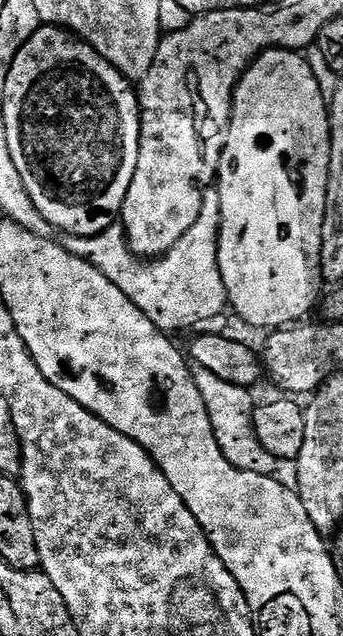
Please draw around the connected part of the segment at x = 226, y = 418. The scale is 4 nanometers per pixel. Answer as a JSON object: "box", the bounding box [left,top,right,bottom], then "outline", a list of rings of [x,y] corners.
{"box":[193,366,279,477],"outline":[[[196,366],[193,378],[195,387],[199,387],[199,395],[203,395],[203,403],[207,403],[211,429],[215,431],[215,439],[219,439],[219,451],[227,455],[227,461],[243,471],[255,471],[255,475],[267,477],[276,474],[279,459],[268,453],[256,434],[253,424],[255,401],[249,398],[250,390],[243,385],[227,383],[227,379],[219,379],[219,375],[207,371],[207,367]]]}

